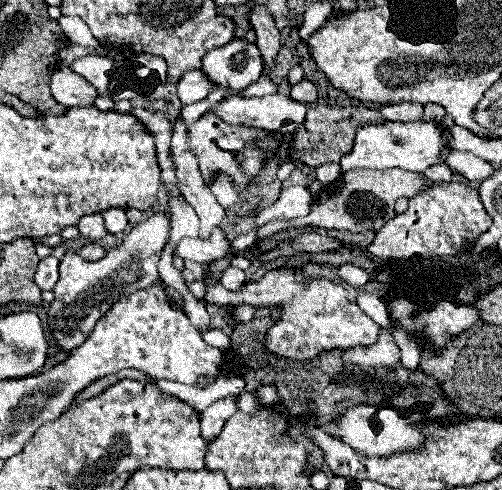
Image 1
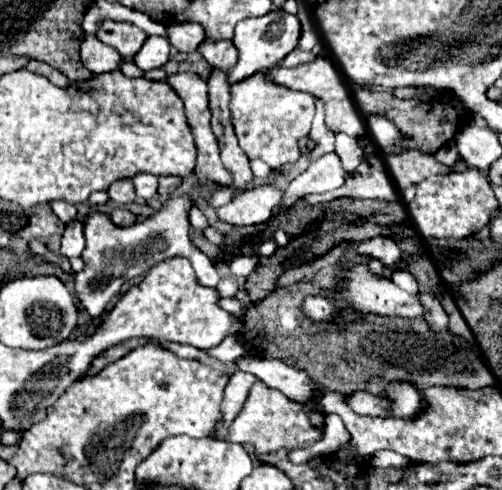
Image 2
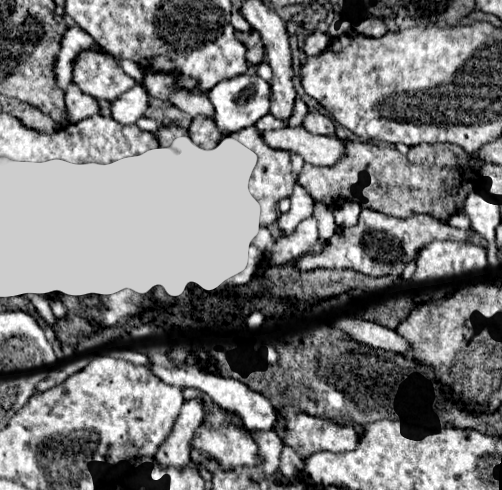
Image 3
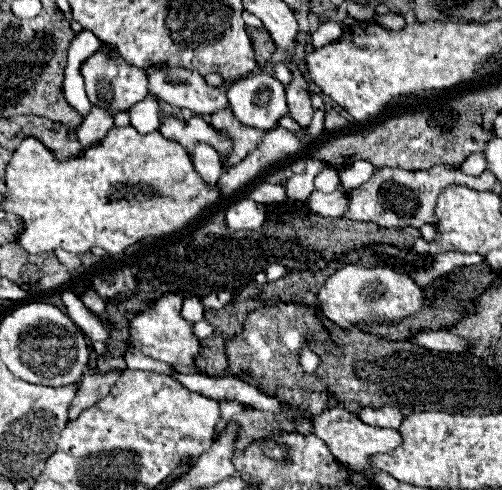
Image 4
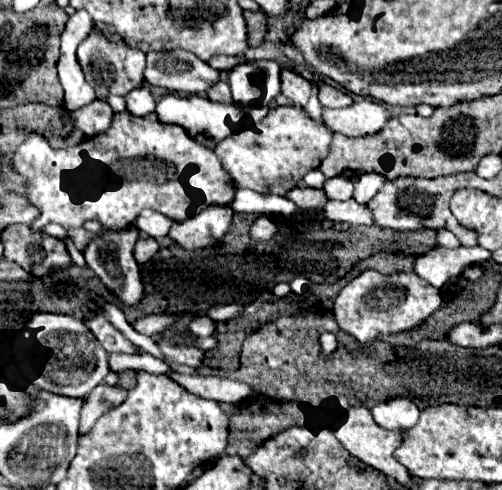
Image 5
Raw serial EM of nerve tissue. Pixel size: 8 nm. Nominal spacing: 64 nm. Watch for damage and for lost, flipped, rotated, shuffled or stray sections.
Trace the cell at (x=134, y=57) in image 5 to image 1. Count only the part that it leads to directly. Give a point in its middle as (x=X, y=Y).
(x=98, y=70)

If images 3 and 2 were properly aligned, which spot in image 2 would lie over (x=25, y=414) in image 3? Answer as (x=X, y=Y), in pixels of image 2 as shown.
(x=63, y=404)

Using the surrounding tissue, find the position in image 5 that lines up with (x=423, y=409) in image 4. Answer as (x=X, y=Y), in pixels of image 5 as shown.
(x=440, y=405)

